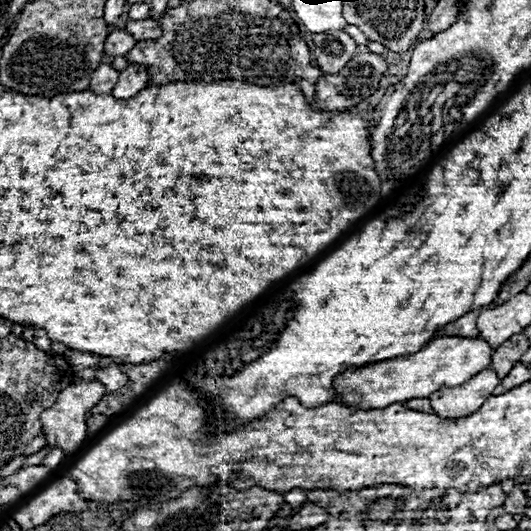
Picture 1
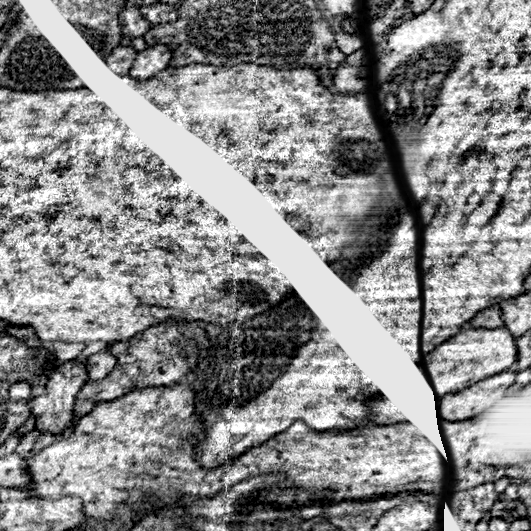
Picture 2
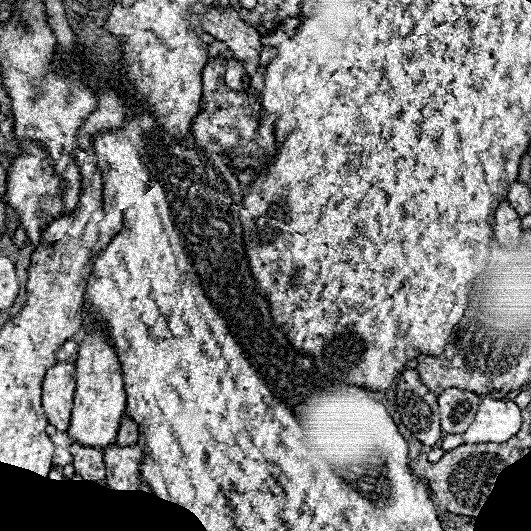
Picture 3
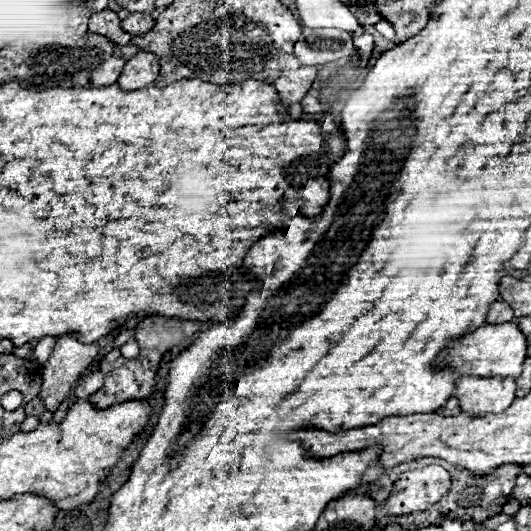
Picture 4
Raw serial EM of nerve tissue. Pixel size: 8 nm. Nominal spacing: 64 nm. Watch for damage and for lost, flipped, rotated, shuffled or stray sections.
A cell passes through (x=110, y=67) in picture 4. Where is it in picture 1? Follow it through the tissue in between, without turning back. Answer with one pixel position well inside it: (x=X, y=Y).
(x=104, y=80)

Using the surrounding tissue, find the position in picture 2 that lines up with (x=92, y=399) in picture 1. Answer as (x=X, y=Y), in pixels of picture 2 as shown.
(x=78, y=388)

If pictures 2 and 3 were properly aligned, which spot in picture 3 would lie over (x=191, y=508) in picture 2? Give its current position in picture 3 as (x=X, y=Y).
(x=72, y=111)

